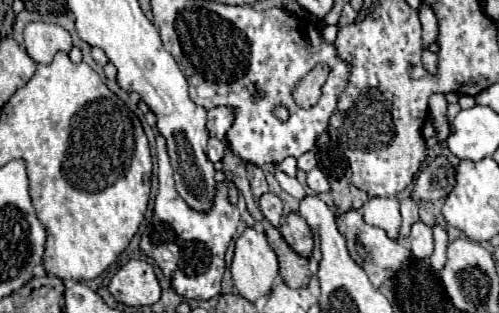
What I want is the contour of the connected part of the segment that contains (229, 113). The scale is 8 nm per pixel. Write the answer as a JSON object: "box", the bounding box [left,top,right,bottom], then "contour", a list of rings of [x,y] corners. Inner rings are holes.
{"box":[207,106,235,140],"contour":[[[217,106],[217,108],[209,110],[207,130],[211,136],[217,136],[219,140],[223,140],[227,130],[231,128],[233,120],[235,120],[235,110],[231,106]]]}

